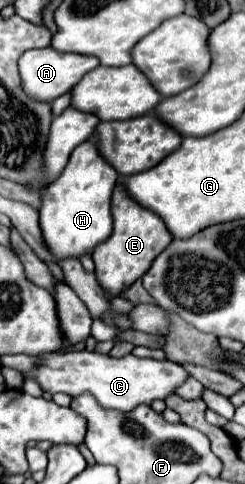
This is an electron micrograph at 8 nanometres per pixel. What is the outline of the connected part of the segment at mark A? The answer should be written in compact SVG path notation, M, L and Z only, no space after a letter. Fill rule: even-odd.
M51 47L45 49L29 49L19 57L19 77L21 87L25 95L33 101L53 101L59 95L65 95L75 83L81 81L85 73L95 69L99 61L89 55L77 55L77 53L59 53Z

